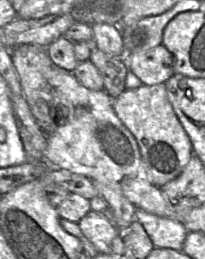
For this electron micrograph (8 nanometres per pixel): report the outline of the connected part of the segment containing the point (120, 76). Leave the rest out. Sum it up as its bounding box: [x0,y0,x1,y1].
[89,46,128,98]

